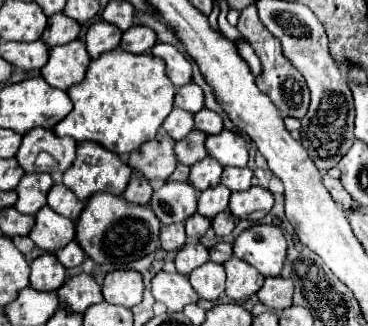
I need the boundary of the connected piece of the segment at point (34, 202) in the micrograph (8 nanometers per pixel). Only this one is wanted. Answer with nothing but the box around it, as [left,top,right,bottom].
[16,173,54,215]

